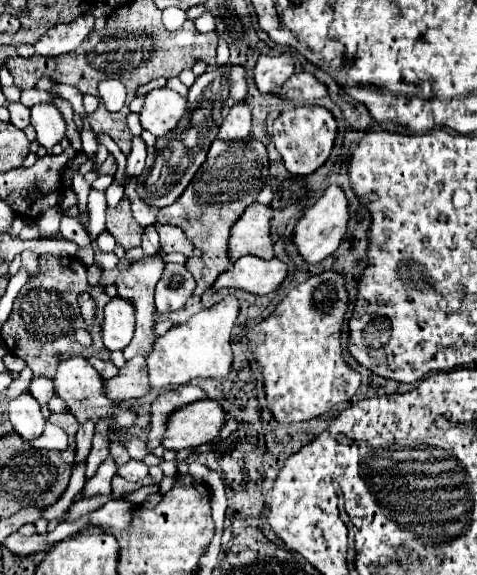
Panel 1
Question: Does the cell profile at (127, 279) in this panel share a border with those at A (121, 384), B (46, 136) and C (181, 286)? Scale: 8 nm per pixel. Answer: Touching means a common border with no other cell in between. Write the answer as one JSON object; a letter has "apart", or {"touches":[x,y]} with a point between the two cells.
{"A":{"touches":[135,355]},"B":"apart","C":{"touches":[154,290]}}

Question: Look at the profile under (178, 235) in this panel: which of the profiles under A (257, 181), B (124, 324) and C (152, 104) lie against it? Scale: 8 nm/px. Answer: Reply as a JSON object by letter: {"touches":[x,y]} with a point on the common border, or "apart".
{"A":{"touches":[186,237]},"B":"apart","C":"apart"}

